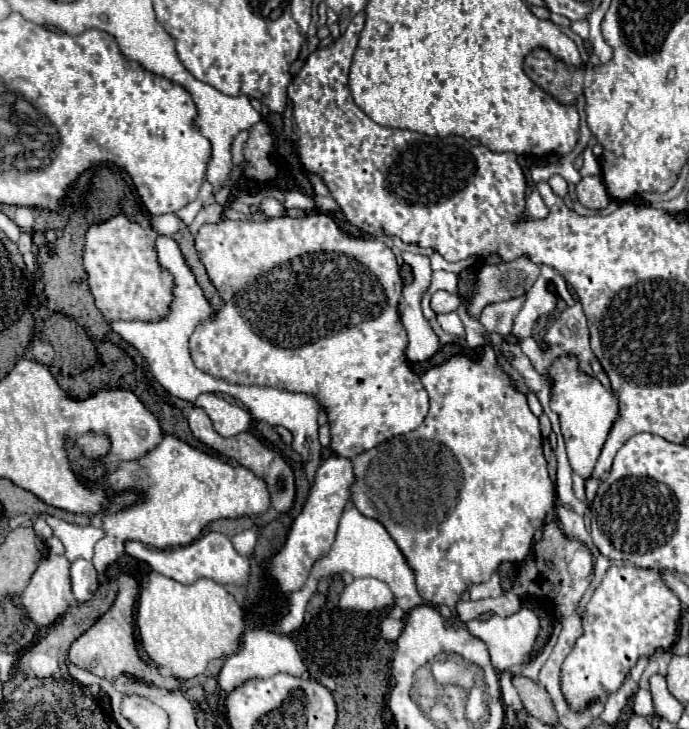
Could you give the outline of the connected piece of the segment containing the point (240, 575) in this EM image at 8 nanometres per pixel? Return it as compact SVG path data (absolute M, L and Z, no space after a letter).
M208 532L188 546L166 548L166 550L158 550L142 542L126 542L126 554L130 554L140 562L150 564L151 572L164 574L180 584L192 584L198 578L212 578L218 584L242 584L244 580L248 580L250 574L250 558L240 556L234 550L232 542L218 532Z

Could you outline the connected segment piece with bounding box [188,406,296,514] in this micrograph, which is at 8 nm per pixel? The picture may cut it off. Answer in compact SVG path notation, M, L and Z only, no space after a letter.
M192 406L190 416L188 416L188 422L190 422L192 434L194 434L200 442L204 442L206 446L218 450L223 456L219 456L222 460L230 462L232 466L246 466L248 470L252 470L258 478L262 478L262 480L266 482L266 488L268 488L268 492L270 492L270 506L272 506L278 514L284 514L284 512L288 512L288 510L292 508L294 494L296 494L296 490L294 490L294 474L292 474L292 468L288 466L288 462L282 458L280 452L268 448L258 436L254 436L254 434L250 434L250 432L242 432L242 434L232 436L232 438L224 438L224 436L216 434L216 430L212 428L212 422L210 422L208 414L204 414L204 410L200 410L200 406Z

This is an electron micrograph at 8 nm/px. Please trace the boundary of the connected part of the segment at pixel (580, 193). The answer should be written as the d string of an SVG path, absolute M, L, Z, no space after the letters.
M584 176L576 186L576 196L586 208L606 208L610 198L600 176Z

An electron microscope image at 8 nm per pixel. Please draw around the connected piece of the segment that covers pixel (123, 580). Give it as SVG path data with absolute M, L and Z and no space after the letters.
M120 576L118 580L118 596L112 608L90 628L86 630L74 644L70 646L68 658L72 664L86 668L88 672L106 678L106 680L116 680L122 674L130 674L136 680L156 684L166 690L176 690L180 686L180 680L176 678L164 678L156 668L150 668L136 650L136 640L134 640L134 604L138 596L138 582L132 576Z

